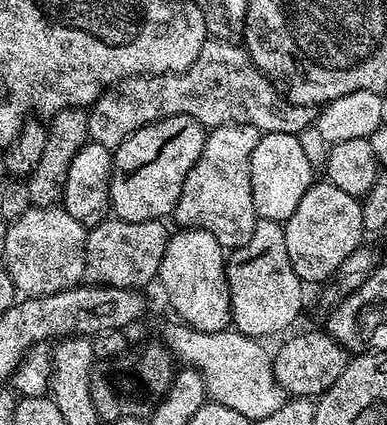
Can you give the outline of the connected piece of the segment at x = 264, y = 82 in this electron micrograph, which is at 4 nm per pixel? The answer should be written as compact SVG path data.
M208 38L204 46L200 46L200 54L196 54L196 62L192 62L188 70L169 72L163 76L129 76L107 88L101 98L90 105L86 114L90 140L113 150L136 130L169 116L191 116L207 129L218 128L221 124L247 124L256 126L263 134L275 132L297 136L315 123L315 109L304 104L290 103L279 89L278 92L274 89L274 84L271 77L264 75L250 61L250 56L241 43Z

